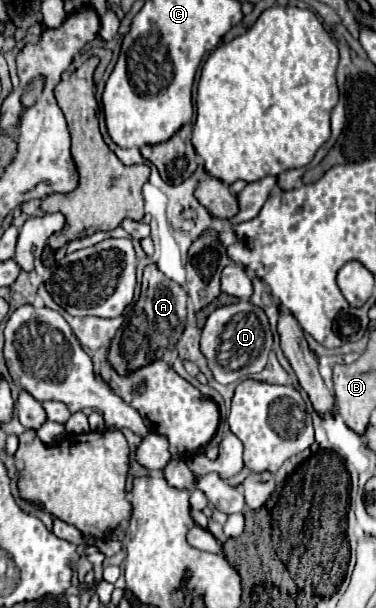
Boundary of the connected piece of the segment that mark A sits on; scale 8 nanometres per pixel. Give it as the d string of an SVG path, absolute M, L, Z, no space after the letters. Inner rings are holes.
M148 265L142 277L140 299L132 307L132 319L128 317L126 323L128 329L122 331L124 341L120 341L120 345L112 345L108 353L110 367L122 377L162 359L176 347L186 325L186 291L178 283L170 281L158 267Z

